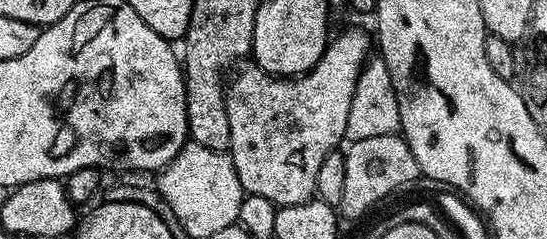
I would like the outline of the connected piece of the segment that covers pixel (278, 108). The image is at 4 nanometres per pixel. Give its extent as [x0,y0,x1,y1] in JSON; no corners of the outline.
[226,30,372,207]

